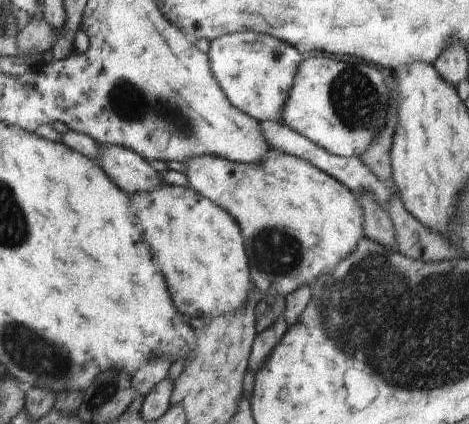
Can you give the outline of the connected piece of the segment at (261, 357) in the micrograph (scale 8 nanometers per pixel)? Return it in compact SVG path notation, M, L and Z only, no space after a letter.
M278 316L272 325L269 325L264 331L257 333L248 356L248 369L252 369L256 373L264 365L266 358L274 349L274 346L280 343L282 336L288 328L283 316Z

